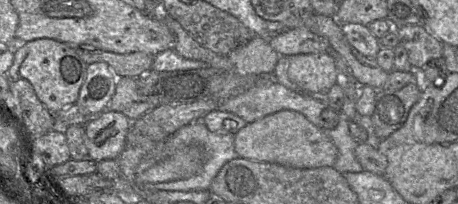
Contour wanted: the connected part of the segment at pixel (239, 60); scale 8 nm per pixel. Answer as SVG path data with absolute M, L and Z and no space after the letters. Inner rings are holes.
M259 36L228 55L235 70L249 75L272 75L279 57L269 44L268 38Z

